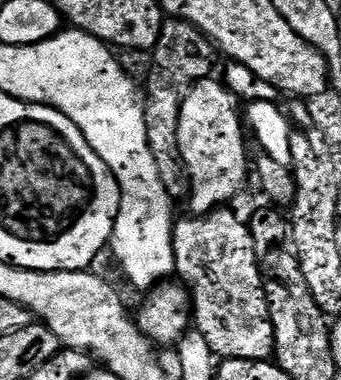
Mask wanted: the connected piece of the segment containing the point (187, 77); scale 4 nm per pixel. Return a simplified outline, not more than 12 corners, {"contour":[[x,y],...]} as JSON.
{"contour":[[162,23],[157,73],[144,101],[147,140],[163,186],[190,190],[179,150],[181,94],[217,68],[194,24]]}

